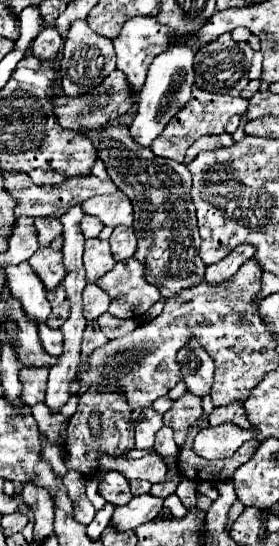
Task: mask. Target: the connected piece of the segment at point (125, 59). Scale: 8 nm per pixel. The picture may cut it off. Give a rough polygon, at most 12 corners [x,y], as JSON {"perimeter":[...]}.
{"perimeter":[[132,18],[114,40],[132,102],[172,32],[156,18]]}

